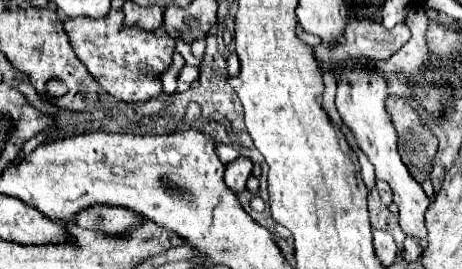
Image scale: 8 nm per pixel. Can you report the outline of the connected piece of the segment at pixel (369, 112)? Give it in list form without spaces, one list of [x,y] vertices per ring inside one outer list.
[[[347,59],[342,63],[342,75],[336,91],[336,109],[342,121],[350,127],[356,137],[358,147],[370,159],[376,169],[376,177],[386,181],[394,191],[394,203],[400,209],[400,227],[406,235],[414,235],[420,239],[422,247],[426,247],[426,227],[424,227],[424,213],[430,205],[430,199],[422,191],[420,183],[412,179],[406,165],[402,163],[398,149],[396,149],[396,131],[384,111],[384,99],[388,95],[386,81],[382,75],[376,75],[366,65],[366,59]]]

